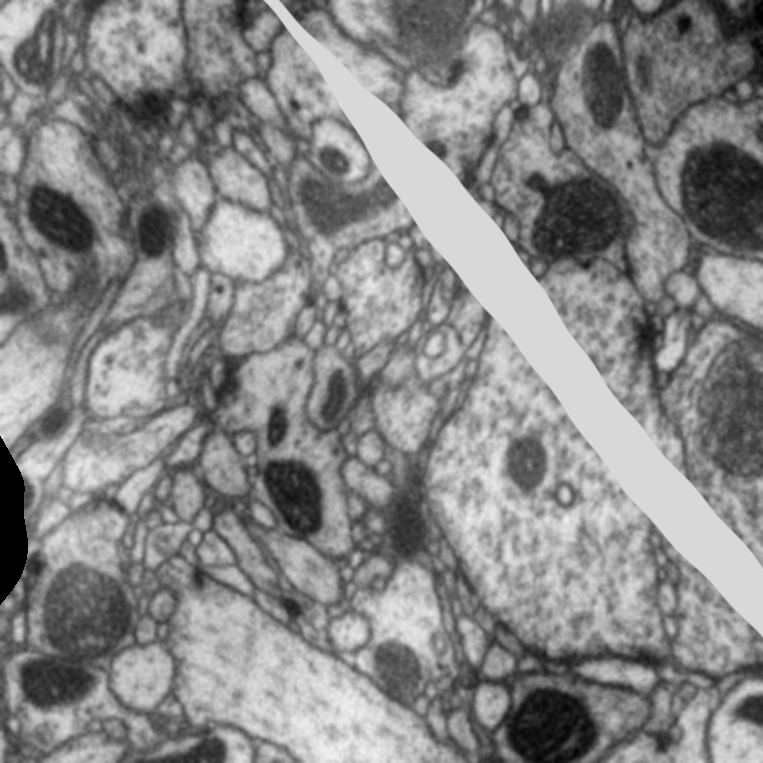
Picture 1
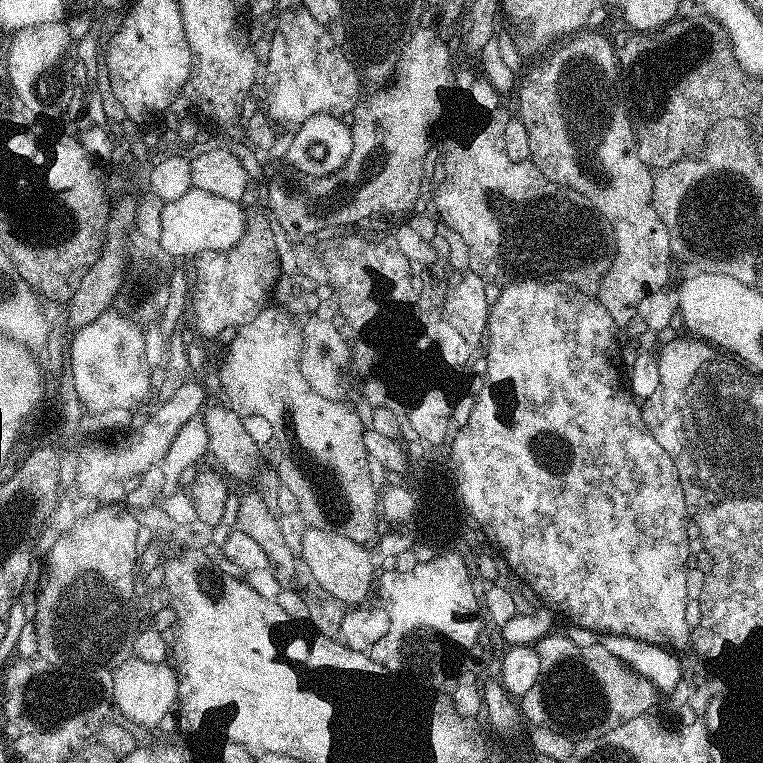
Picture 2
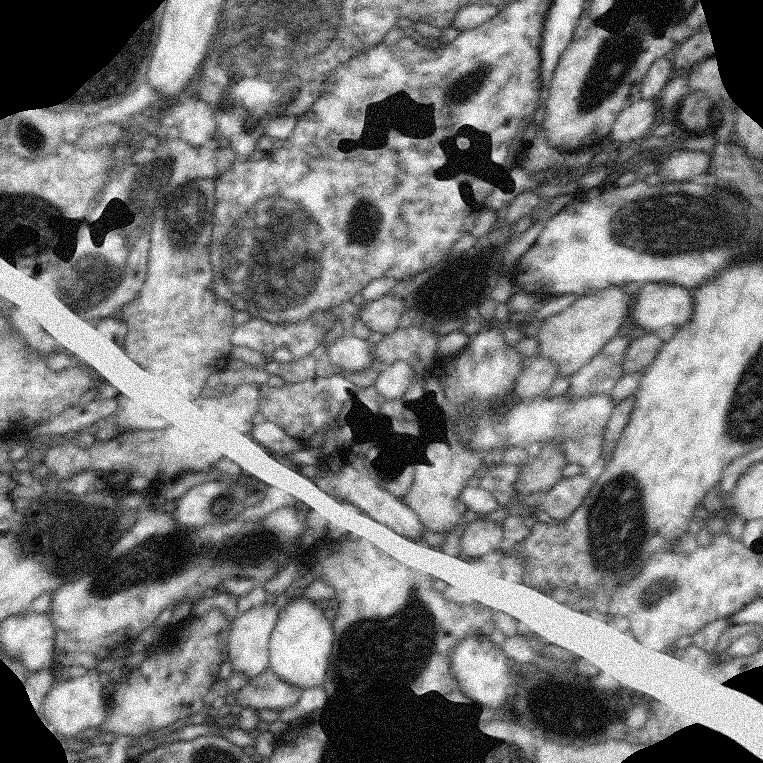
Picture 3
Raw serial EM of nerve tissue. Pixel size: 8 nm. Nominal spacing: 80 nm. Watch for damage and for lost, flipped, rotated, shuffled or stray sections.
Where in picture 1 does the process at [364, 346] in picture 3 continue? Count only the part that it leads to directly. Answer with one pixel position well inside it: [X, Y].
[452, 355]

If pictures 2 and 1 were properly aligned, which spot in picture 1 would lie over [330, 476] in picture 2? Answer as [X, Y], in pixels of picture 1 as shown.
[298, 492]

